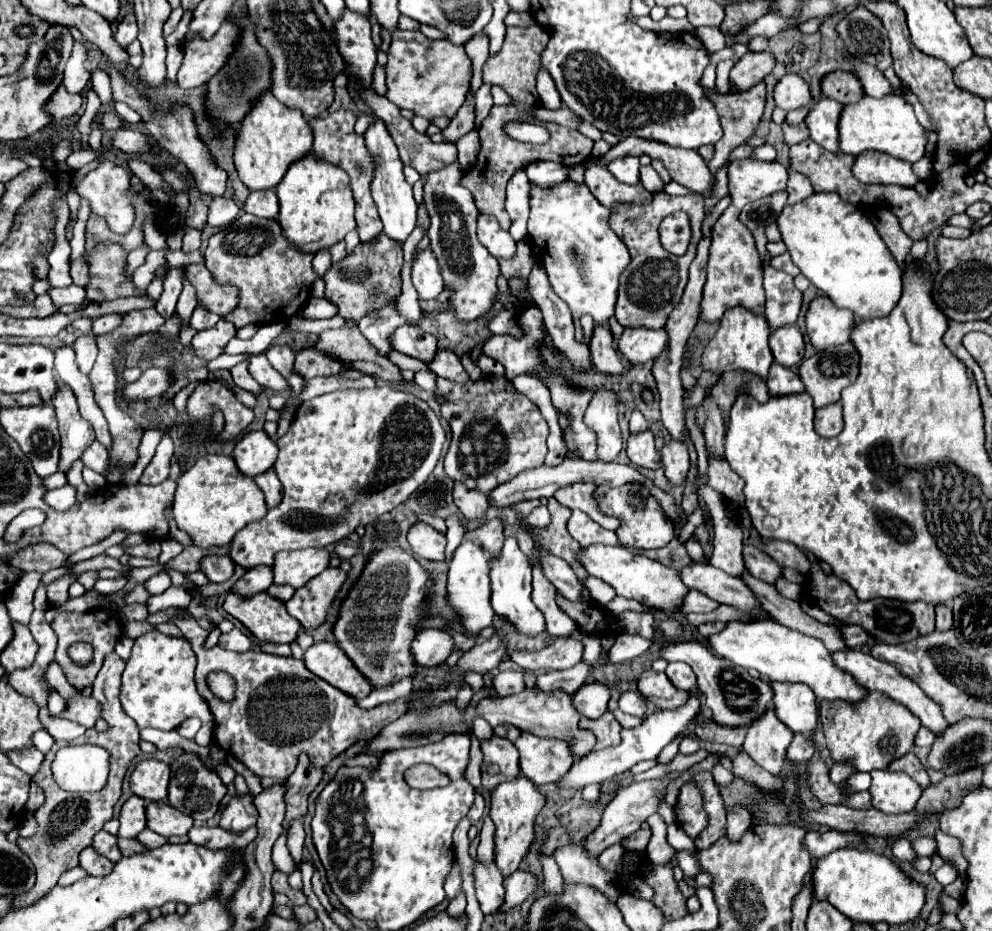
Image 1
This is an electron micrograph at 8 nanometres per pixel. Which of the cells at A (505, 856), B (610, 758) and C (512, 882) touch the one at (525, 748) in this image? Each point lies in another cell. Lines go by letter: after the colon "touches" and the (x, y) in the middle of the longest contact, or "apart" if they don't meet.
A: touches (529, 780)
B: touches (568, 771)
C: apart

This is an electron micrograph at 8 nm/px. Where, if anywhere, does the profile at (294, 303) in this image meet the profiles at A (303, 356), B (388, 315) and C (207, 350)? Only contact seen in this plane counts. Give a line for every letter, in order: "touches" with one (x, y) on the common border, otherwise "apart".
A: apart
B: apart
C: touches (231, 323)

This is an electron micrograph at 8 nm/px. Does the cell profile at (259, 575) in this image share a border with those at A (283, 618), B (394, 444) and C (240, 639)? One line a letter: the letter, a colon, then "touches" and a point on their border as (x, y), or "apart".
A: touches (248, 597)
B: touches (258, 565)
C: apart

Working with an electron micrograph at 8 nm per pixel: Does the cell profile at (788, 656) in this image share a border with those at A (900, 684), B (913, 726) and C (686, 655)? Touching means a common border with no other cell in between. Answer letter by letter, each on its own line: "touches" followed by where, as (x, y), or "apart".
A: touches (847, 673)
B: touches (845, 700)
C: touches (727, 659)

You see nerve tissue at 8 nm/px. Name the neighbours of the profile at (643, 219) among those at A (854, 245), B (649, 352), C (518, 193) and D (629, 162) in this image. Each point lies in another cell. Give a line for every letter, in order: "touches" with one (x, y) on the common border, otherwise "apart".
A: apart
B: touches (644, 326)
C: apart
D: apart

